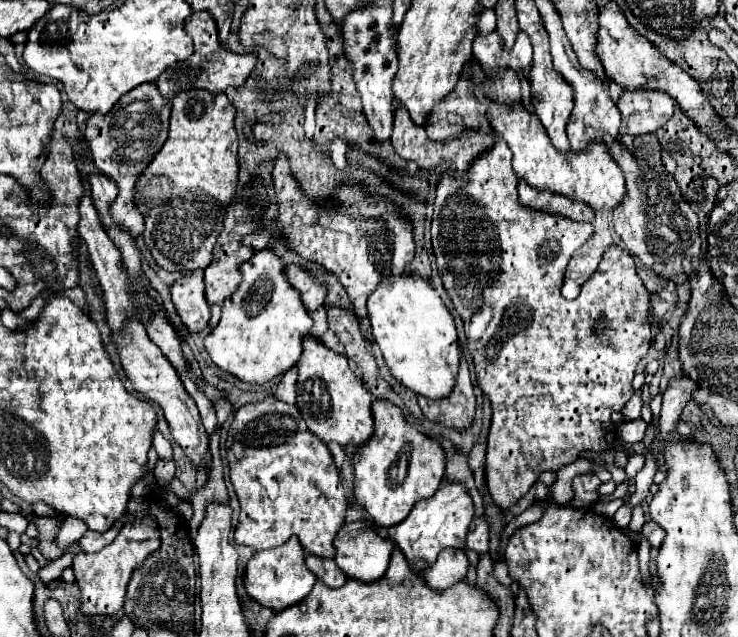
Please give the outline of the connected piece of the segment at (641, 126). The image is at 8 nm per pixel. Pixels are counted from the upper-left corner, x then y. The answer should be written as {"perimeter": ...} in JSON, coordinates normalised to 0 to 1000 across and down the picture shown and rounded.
{"perimeter":[[[843,143],[843,152],[837,159],[837,171],[843,181],[843,206],[851,212],[875,212],[889,209],[913,177],[913,159],[902,152],[902,146],[848,146]]]}

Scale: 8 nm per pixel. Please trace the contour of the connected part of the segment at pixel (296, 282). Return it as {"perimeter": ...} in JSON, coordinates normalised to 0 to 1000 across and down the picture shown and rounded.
{"perimeter":[[[388,416],[385,422],[388,435],[390,435],[390,444],[407,460],[407,469],[409,476],[415,479],[415,488],[423,491],[428,488],[436,476],[439,476],[439,466],[442,466],[442,454],[436,447],[431,447],[420,429],[415,429],[409,419],[404,416]]]}

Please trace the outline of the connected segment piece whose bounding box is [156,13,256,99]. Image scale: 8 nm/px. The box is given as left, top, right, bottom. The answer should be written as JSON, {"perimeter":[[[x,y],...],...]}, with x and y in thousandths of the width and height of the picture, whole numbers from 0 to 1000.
{"perimeter":[[[260,20],[257,27],[252,27],[249,46],[263,64],[263,83],[252,96],[236,99],[230,108],[225,108],[225,115],[220,115],[220,121],[214,121],[211,133],[220,152],[233,155],[238,146],[255,140],[282,140],[285,146],[304,146],[309,137],[325,137],[336,124],[339,111],[347,102],[347,86],[320,86],[295,71],[295,46],[290,46],[290,30],[285,27],[285,20]]]}

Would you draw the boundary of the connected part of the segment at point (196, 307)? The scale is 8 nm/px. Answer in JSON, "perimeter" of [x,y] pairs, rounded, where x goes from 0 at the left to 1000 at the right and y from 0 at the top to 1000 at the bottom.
{"perimeter":[[[255,429],[244,435],[230,451],[230,463],[244,504],[257,523],[268,523],[282,510],[285,482],[279,479],[279,469],[276,469],[274,432]]]}

